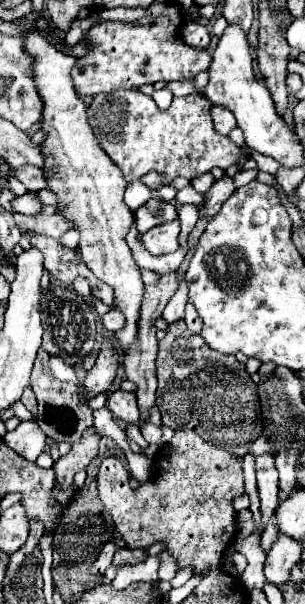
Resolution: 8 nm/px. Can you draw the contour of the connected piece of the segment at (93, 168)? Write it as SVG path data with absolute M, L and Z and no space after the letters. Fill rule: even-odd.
M26 33L26 49L34 57L34 79L38 85L38 93L44 101L42 113L42 131L46 131L46 141L42 143L42 153L46 159L44 177L50 191L58 197L60 213L74 223L80 231L80 253L84 265L92 269L92 273L108 283L116 293L116 309L124 311L126 327L116 333L116 341L122 351L126 351L136 339L138 329L138 313L140 301L144 293L144 283L140 277L140 269L132 259L132 251L126 243L126 233L132 225L132 211L124 203L126 181L112 165L110 157L100 149L88 121L86 121L86 105L80 95L74 91L70 69L76 57L62 55L56 51L40 33Z

